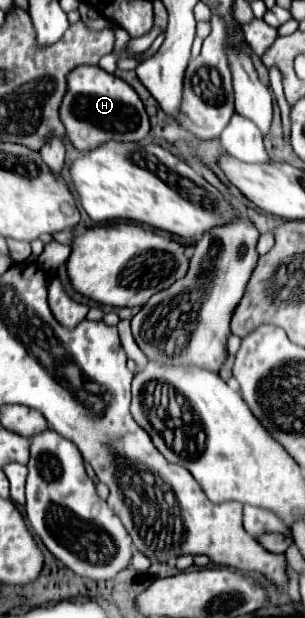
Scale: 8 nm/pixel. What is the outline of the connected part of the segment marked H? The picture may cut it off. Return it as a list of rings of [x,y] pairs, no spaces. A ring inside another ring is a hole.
[[[80,67],[68,77],[68,93],[64,95],[60,117],[66,127],[66,137],[78,151],[90,151],[106,141],[142,141],[150,133],[150,121],[138,93],[120,77],[106,73],[100,67]]]

